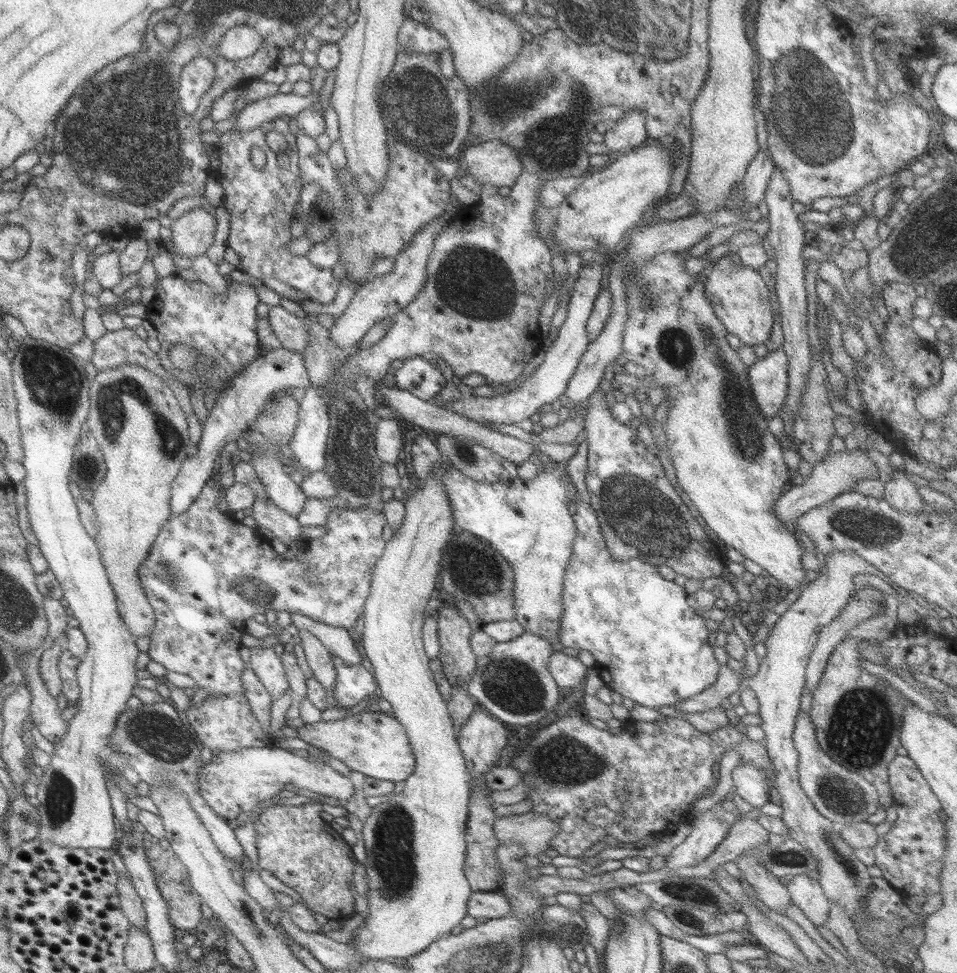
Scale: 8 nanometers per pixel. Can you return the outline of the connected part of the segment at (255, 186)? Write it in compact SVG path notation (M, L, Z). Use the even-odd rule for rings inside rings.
M278 117L247 132L231 129L218 134L219 144L215 146L215 150L219 165L213 176L223 188L220 206L225 210L223 215L229 220L226 248L237 255L243 273L260 281L265 278L278 280L293 290L302 292L311 302L327 306L332 302L339 284L332 270L316 268L305 255L292 256L287 251L287 244L292 240L288 229L295 220L295 206L301 190L293 131L294 128L288 128L288 123ZM269 130L284 136L287 146L283 151L273 152L268 149L265 134ZM253 148L259 148L265 153L265 165L261 169L253 166L249 159Z

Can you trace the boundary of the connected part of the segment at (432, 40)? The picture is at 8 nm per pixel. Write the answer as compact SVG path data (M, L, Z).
M405 17L396 32L398 50L401 52L421 52L423 54L437 53L443 49L449 50L447 40L441 38L435 30Z

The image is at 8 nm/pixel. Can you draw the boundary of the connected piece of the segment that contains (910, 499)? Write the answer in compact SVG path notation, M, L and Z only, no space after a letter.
M893 470L891 480L883 484L883 495L881 500L897 512L917 514L917 512L931 512L934 509L924 503L915 485L907 480L905 470Z

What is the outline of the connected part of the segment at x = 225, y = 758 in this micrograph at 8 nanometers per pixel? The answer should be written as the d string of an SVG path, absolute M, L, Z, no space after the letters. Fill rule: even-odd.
M274 746L243 748L212 756L207 764L197 770L197 790L216 816L227 822L235 820L240 812L249 812L261 800L276 797L284 784L305 788L318 795L336 798L344 804L353 794L353 786L347 776L341 776L326 764L317 765L303 758L301 753L281 750Z

